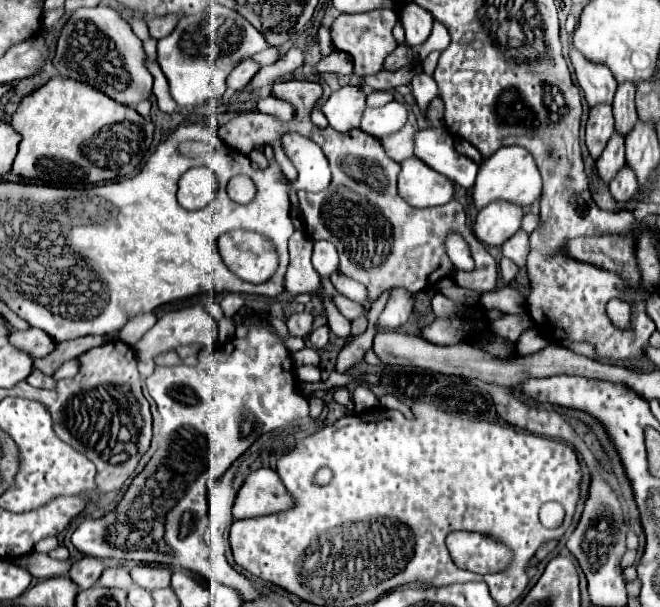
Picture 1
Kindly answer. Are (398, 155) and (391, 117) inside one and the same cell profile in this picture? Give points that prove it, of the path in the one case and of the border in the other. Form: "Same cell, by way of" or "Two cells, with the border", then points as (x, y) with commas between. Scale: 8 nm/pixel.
Two cells, with the border (381, 139), (401, 132), (401, 130), (407, 125), (407, 122), (410, 121)

